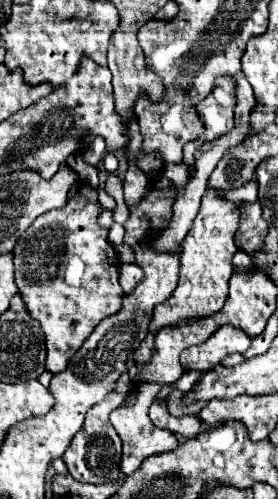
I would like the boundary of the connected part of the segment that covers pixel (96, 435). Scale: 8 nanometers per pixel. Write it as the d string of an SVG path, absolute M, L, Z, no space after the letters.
M124 373L122 381L120 381L120 389L116 389L116 393L112 393L112 397L108 401L102 401L100 405L94 405L88 413L86 413L86 421L84 427L80 429L80 433L76 433L76 437L72 439L72 445L66 449L64 453L64 463L68 467L68 473L76 479L76 481L84 481L84 483L112 483L118 481L122 477L120 471L120 457L122 457L122 441L118 437L118 433L114 431L114 427L110 425L110 411L116 409L124 395L130 389L130 379Z

